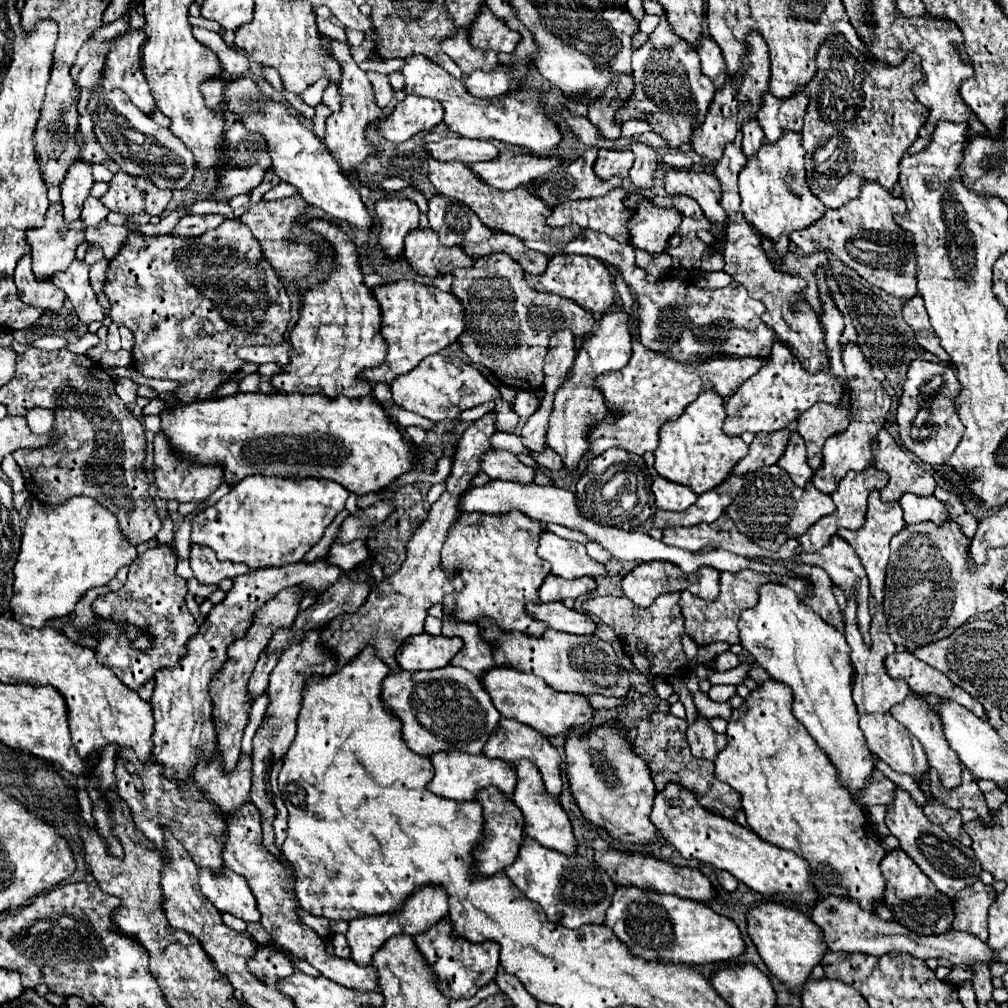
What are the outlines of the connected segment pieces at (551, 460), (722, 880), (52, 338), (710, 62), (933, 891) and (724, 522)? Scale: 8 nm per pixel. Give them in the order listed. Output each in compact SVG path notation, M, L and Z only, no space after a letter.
M546 447L544 455L540 453L540 455L532 455L532 457L534 457L534 461L536 461L538 465L542 465L542 467L548 469L548 471L560 471L560 469L562 469L562 459L560 459L560 455L554 453L554 450L550 449L550 447Z
M720 871L720 875L718 875L718 883L720 883L720 887L722 887L724 891L728 891L728 893L736 891L736 887L738 887L738 881L736 881L728 871Z
M44 335L44 337L36 339L36 341L32 341L30 345L38 347L38 349L62 349L62 347L68 345L68 341L62 339L62 337L56 337L56 335Z
M702 37L700 45L698 45L698 55L702 59L704 75L708 75L712 79L716 89L724 87L724 83L726 83L726 63L722 59L720 47L716 47L716 43L712 39Z
M894 849L886 853L882 859L882 873L886 879L886 907L898 917L900 923L904 923L910 931L916 931L918 935L942 935L944 931L952 929L952 899L936 889L936 885L908 859L908 855L902 849Z
M724 513L724 515L720 515L720 519L716 519L716 523L710 523L710 525L696 525L696 527L666 527L666 529L662 529L662 533L664 533L664 537L662 537L662 543L666 543L666 545L674 545L674 547L682 547L682 549L688 549L688 551L700 551L700 549L704 549L704 547L712 547L712 549L726 549L726 551L732 551L732 553L736 553L736 555L740 555L740 557L748 557L748 559L762 559L762 557L768 557L768 559L774 559L774 561L778 561L778 559L792 559L792 557L796 557L798 553L798 547L800 547L800 543L796 541L796 539L788 539L786 543L784 543L784 547L780 547L776 553L772 553L772 551L766 551L766 549L760 549L758 545L754 545L750 539L746 539L742 533L738 533L738 529L736 529L736 525L732 523L732 519L728 519L728 515Z

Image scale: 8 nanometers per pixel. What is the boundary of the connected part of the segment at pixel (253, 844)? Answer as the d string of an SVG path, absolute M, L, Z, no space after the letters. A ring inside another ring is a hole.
M246 803L242 807L242 811L238 811L232 819L232 823L228 823L228 831L226 831L226 845L224 845L224 863L228 869L232 869L234 873L242 875L256 901L258 901L258 911L262 913L262 927L272 935L272 939L286 949L290 955L308 961L312 967L316 967L324 977L360 991L360 993L370 993L370 991L378 991L378 975L374 971L374 967L358 967L356 963L352 965L350 959L340 959L340 957L330 957L326 953L326 941L322 937L316 935L314 929L310 929L308 925L304 925L296 913L296 909L300 907L296 893L294 893L294 881L290 879L290 871L262 845L262 829L260 829L260 813L252 803Z

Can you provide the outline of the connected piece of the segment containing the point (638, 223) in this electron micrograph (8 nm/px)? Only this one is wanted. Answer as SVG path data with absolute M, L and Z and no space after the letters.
M636 193L630 195L624 203L634 205L634 215L628 221L630 245L652 255L664 253L668 249L670 237L682 223L682 215L676 213L676 209L656 207Z

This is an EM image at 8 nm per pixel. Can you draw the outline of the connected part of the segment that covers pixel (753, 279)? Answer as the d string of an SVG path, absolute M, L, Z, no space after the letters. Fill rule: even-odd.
M738 133L738 137L726 145L724 149L724 157L716 163L714 167L714 175L718 177L720 185L722 185L722 207L724 211L728 213L728 229L726 229L726 249L722 253L724 257L724 271L734 279L738 281L740 285L746 287L746 291L750 293L750 297L762 301L766 305L766 313L762 315L764 323L776 331L778 339L784 341L788 347L792 347L792 353L800 359L800 363L804 363L804 369L816 373L816 371L828 371L828 353L826 353L826 343L824 343L824 327L822 323L818 321L818 315L824 313L822 309L822 303L820 303L820 293L818 293L818 283L816 283L816 271L820 267L824 267L826 271L826 285L828 285L828 291L832 293L832 299L834 299L834 305L838 307L838 311L844 315L844 323L846 323L846 329L840 337L840 343L842 345L848 345L848 343L858 343L858 333L854 329L854 323L848 315L848 307L846 307L846 301L840 293L840 287L836 283L836 279L832 277L832 267L828 265L828 257L826 253L816 253L816 255L806 255L806 257L798 257L798 255L792 255L792 259L786 259L788 261L788 273L792 275L786 275L786 273L778 273L774 271L772 263L766 259L766 253L764 249L760 247L760 235L756 235L756 231L752 227L748 227L748 223L744 221L744 217L740 215L740 195L738 195L738 187L736 187L736 179L740 175L740 171L744 169L744 163L746 163L746 157L742 153L742 133ZM800 275L800 277L796 277ZM806 281L808 281L808 291L806 291L806 299L802 297L802 291L806 289ZM792 299L796 299L796 307L792 307Z

